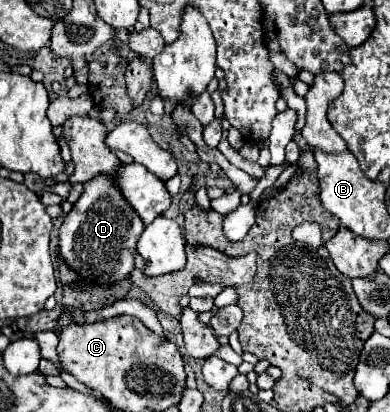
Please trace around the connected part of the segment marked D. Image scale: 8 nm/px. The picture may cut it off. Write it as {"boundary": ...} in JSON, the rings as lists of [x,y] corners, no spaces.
{"boundary":[[[97,176],[97,180],[85,184],[81,198],[59,228],[59,256],[79,276],[113,286],[129,278],[135,268],[135,246],[145,226],[109,180],[109,176]]]}

